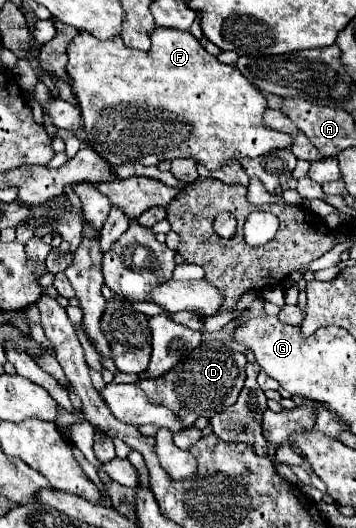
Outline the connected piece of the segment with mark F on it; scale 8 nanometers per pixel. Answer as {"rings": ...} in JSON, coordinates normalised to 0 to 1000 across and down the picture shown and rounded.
{"rings":[[[435,51],[419,70],[424,93],[413,100],[351,89],[340,70],[278,78],[239,59],[222,59],[188,85],[188,142],[199,146],[199,172],[239,222],[233,244],[244,252],[244,271],[256,271],[306,313],[441,313],[458,301],[537,297],[581,320],[621,320],[638,301],[728,297],[817,275],[823,263],[812,256],[733,237],[750,191],[660,123],[615,119],[531,59]]]}

